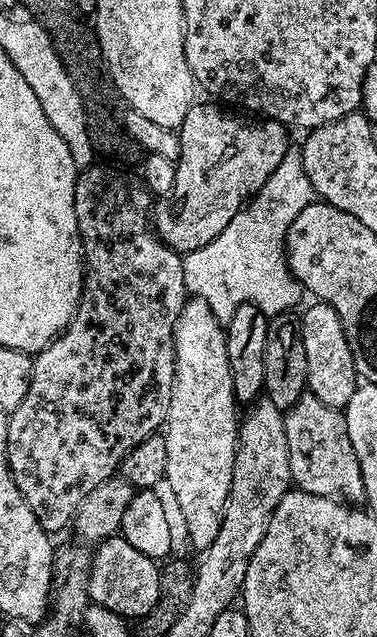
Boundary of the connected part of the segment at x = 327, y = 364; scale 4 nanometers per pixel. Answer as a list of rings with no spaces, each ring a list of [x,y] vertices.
[[[313,302],[305,313],[300,313],[299,323],[303,338],[303,354],[307,354],[308,391],[312,392],[315,398],[319,398],[319,402],[327,402],[327,406],[344,409],[351,394],[355,394],[359,377],[339,314],[330,304]]]

